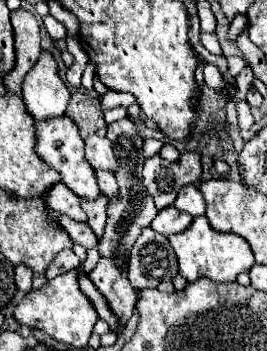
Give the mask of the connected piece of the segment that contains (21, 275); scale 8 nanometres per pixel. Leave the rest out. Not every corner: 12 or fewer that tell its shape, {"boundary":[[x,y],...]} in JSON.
{"boundary":[[26,264],[16,266],[16,286],[30,292],[34,272]]}

